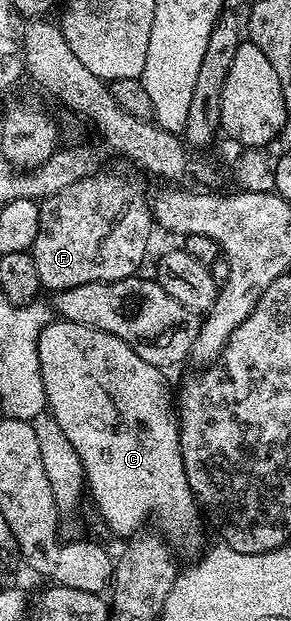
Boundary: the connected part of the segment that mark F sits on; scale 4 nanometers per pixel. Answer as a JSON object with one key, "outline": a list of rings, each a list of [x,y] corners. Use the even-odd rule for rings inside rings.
{"outline":[[[88,177],[77,181],[73,185],[69,185],[65,189],[61,189],[55,195],[50,195],[48,199],[42,200],[39,203],[39,231],[44,234],[42,238],[35,238],[35,245],[33,254],[35,257],[35,264],[37,265],[37,277],[40,284],[44,288],[55,287],[54,289],[66,289],[68,287],[76,287],[82,283],[92,282],[93,277],[110,277],[111,279],[124,279],[129,274],[132,274],[135,266],[138,265],[139,259],[135,254],[143,255],[147,251],[147,242],[151,239],[151,231],[153,232],[153,220],[151,218],[151,208],[148,200],[142,199],[139,196],[139,191],[131,183],[126,183],[123,179],[95,179],[96,177]],[[87,227],[96,227],[99,232],[96,233],[95,239],[91,236],[91,231]]]}

